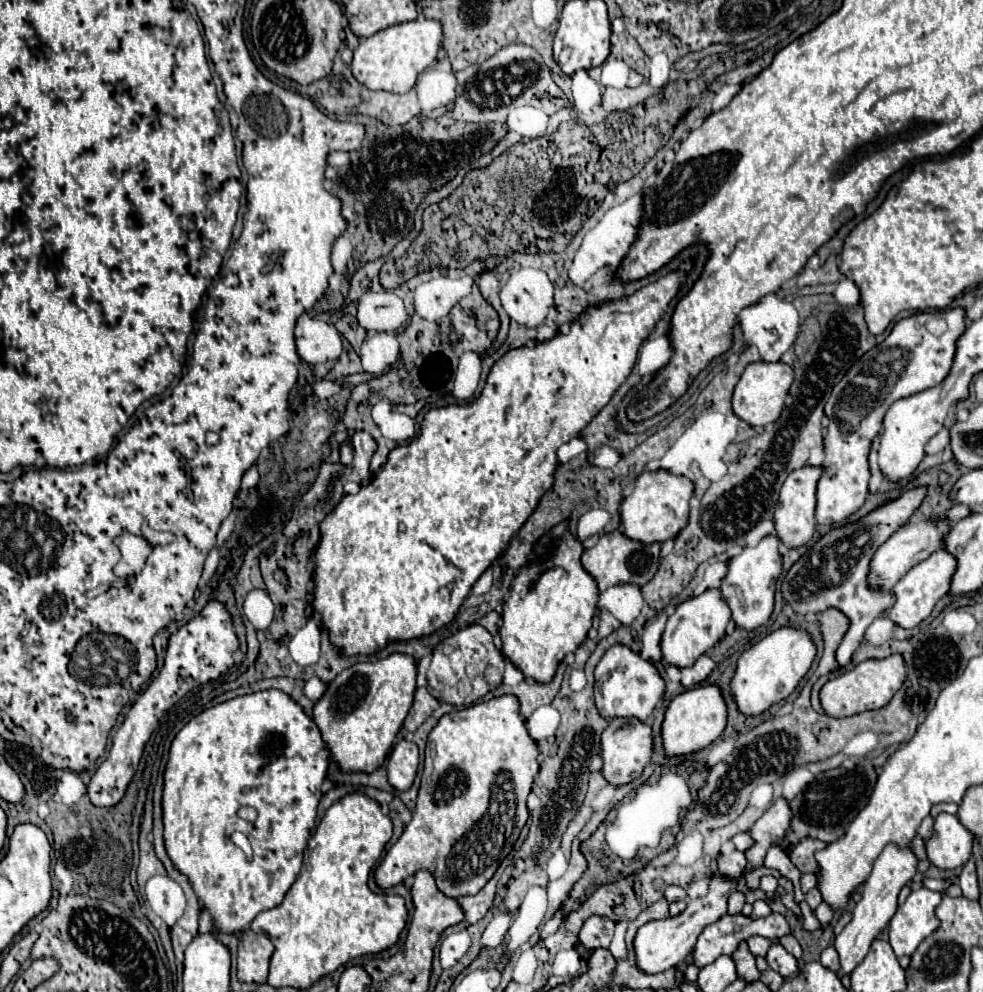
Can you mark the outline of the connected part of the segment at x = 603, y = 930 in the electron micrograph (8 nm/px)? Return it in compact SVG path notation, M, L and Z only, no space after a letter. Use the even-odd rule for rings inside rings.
M591 916L583 924L583 928L579 932L579 942L585 948L591 948L591 950L595 950L595 948L609 948L613 932L615 932L615 922L611 918Z

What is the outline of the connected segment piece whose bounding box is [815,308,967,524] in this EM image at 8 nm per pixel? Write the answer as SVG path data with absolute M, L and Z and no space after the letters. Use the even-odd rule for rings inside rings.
M963 308L937 314L921 312L903 318L893 326L891 334L881 344L865 352L833 388L825 404L829 426L825 434L825 474L817 484L815 516L819 524L837 524L863 506L869 494L871 442L881 432L881 422L887 408L895 400L939 386L947 378L957 352L957 340L963 336L965 328ZM933 318L943 320L947 330L941 334L931 334L927 330L927 322Z

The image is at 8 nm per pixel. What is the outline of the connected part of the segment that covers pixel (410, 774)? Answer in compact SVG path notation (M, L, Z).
M407 740L397 742L385 764L389 784L397 792L409 790L413 784L413 778L417 774L417 764L419 764L419 750L417 750L415 742L407 742Z

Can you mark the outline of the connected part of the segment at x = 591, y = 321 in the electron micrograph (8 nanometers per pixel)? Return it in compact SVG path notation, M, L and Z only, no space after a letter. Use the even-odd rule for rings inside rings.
M681 264L677 272L671 272L663 278L659 278L657 282L647 284L645 288L641 288L639 292L635 292L629 298L623 298L619 302L611 302L599 308L589 308L587 312L583 312L573 324L567 336L557 334L555 338L551 338L545 344L535 344L535 346L521 346L515 348L511 352L507 352L499 362L495 362L495 366L491 368L485 388L481 392L479 398L475 398L471 404L453 404L453 406L445 406L445 408L433 408L425 414L425 420L421 424L421 432L405 446L397 446L389 452L385 466L375 474L375 478L371 480L369 486L361 488L355 496L345 494L341 498L341 502L331 510L331 514L321 522L321 538L319 538L319 546L315 550L315 570L313 570L313 600L311 606L313 610L321 616L321 628L329 632L329 640L333 646L337 646L339 654L343 656L355 656L355 654L377 654L381 652L387 644L391 642L407 642L411 638L421 638L421 636L429 636L435 630L439 630L441 626L449 624L459 606L463 604L463 600L469 596L473 584L477 582L477 578L483 574L483 570L487 570L493 560L503 552L503 548L509 544L509 540L513 538L515 532L519 532L519 528L525 524L525 520L531 516L531 512L535 510L535 504L539 502L539 496L543 496L543 492L547 492L547 488L551 488L553 484L553 472L557 468L557 448L565 442L569 442L571 438L579 436L579 432L591 422L591 418L611 400L613 392L625 382L625 378L631 374L631 368L635 364L637 358L637 350L639 344L651 334L651 330L655 328L657 320L663 316L663 312L667 310L669 302L675 298L681 282L685 280L685 272L689 270L689 264Z

